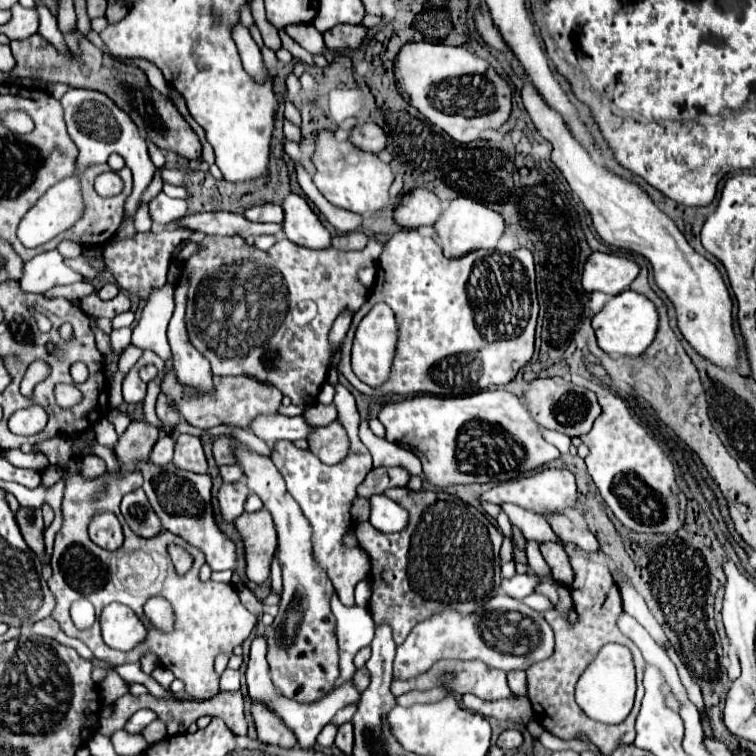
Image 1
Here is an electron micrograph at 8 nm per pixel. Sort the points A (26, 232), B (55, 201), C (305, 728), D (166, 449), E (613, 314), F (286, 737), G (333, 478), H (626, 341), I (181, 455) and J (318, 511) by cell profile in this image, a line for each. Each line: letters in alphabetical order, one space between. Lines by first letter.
A B
C
D
E H
F
G J
I

